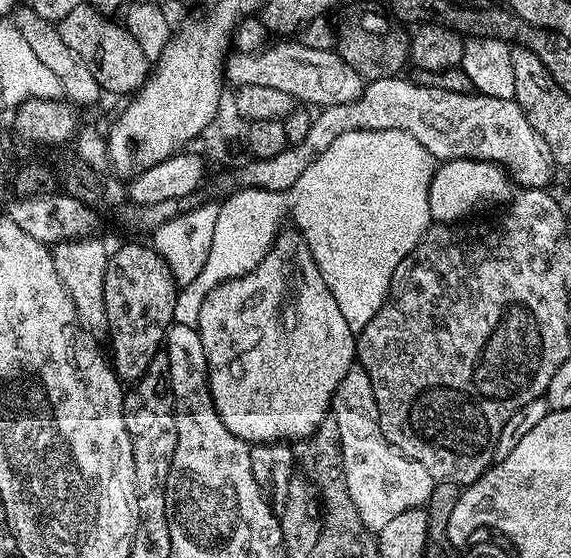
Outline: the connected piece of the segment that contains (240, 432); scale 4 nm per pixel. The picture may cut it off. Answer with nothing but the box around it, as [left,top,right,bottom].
[197,228,357,444]

